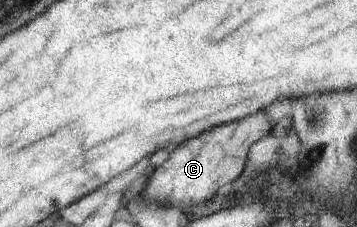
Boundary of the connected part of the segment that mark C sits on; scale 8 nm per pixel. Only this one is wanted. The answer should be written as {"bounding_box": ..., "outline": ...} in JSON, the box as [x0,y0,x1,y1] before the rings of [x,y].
{"bounding_box":[138,111,273,207],"outline":[[[265,111],[248,115],[238,121],[230,121],[226,125],[212,127],[200,133],[200,137],[188,139],[178,145],[170,153],[168,161],[154,170],[146,188],[138,196],[180,207],[202,203],[210,199],[224,183],[232,183],[242,173],[252,144],[268,136],[272,130],[273,121]]]}

